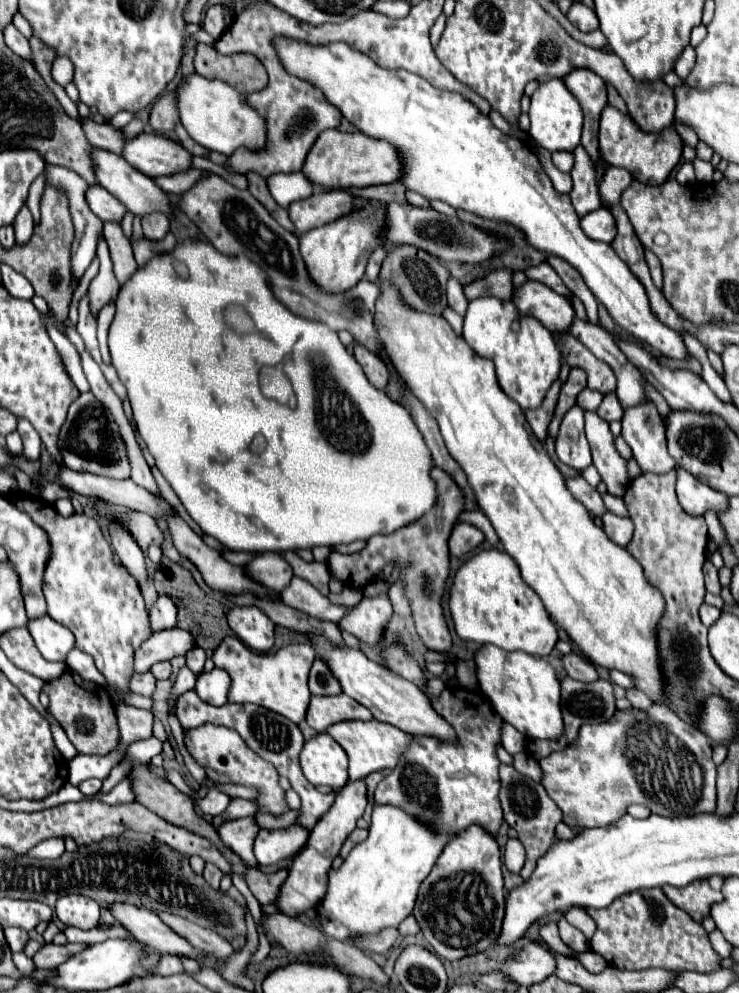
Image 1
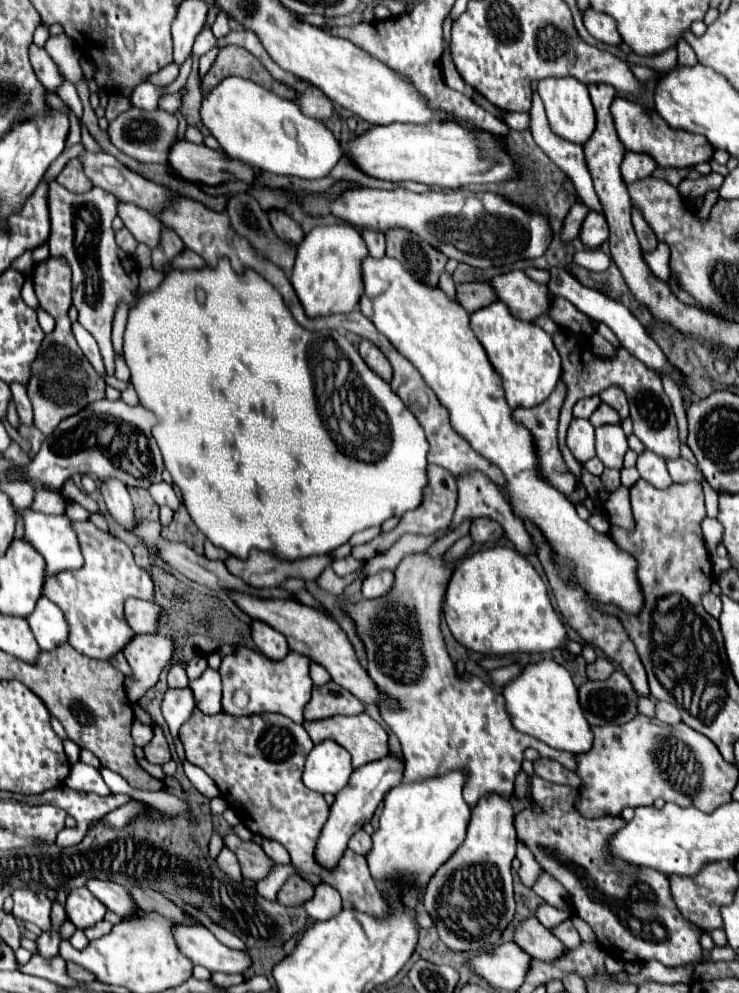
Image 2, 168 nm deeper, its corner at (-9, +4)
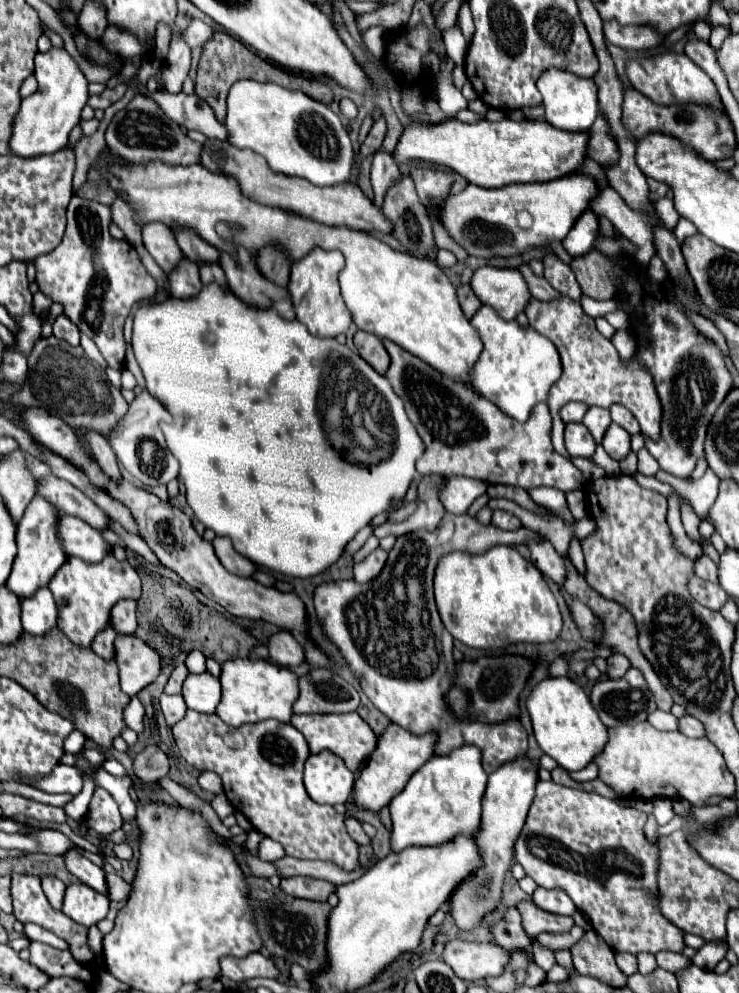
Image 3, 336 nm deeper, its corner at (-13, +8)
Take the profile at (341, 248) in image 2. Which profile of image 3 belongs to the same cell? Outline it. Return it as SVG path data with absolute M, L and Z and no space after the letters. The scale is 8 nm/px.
M312 248L304 258L296 260L292 264L290 274L290 296L296 310L296 320L306 324L310 334L314 336L338 336L346 332L346 328L352 322L350 310L346 308L340 286L338 286L338 272L344 268L344 256L342 254L328 254L322 248Z

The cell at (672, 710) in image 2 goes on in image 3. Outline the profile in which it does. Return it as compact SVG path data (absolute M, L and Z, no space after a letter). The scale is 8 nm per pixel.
M690 714L678 718L678 726L680 726L680 732L690 736L690 738L698 738L698 736L704 736L704 726Z

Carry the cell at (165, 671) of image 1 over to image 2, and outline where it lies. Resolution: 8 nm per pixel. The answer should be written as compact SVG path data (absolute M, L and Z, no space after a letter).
M174 664L168 672L168 688L186 688L188 686L188 676L182 664Z

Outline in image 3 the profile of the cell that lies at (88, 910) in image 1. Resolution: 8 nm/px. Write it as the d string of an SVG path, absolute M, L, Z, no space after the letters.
M70 884L64 896L62 912L74 922L90 928L108 914L108 898L86 884Z

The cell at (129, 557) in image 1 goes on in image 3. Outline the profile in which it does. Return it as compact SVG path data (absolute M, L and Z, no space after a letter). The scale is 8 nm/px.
M90 432L90 436L86 438L96 462L100 464L100 468L104 470L104 474L114 480L116 484L122 484L122 474L120 474L120 468L118 468L118 462L116 462L116 456L112 452L112 448L108 446L106 438L102 438L98 432Z

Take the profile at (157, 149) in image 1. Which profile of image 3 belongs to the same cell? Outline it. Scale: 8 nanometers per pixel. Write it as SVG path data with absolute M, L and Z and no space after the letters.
M208 140L202 146L200 164L204 168L208 168L210 172L236 178L242 188L242 194L260 204L276 206L276 208L306 216L314 222L326 224L326 226L348 226L348 228L362 230L362 232L374 230L374 232L390 234L390 222L384 218L384 214L380 210L374 208L374 204L364 196L364 192L356 184L336 184L334 188L318 188L318 186L310 184L308 180L302 180L296 176L282 176L282 174L270 170L266 160L262 156L258 156L256 152L250 152L248 148L246 150L236 148L228 142L220 142L220 140Z

